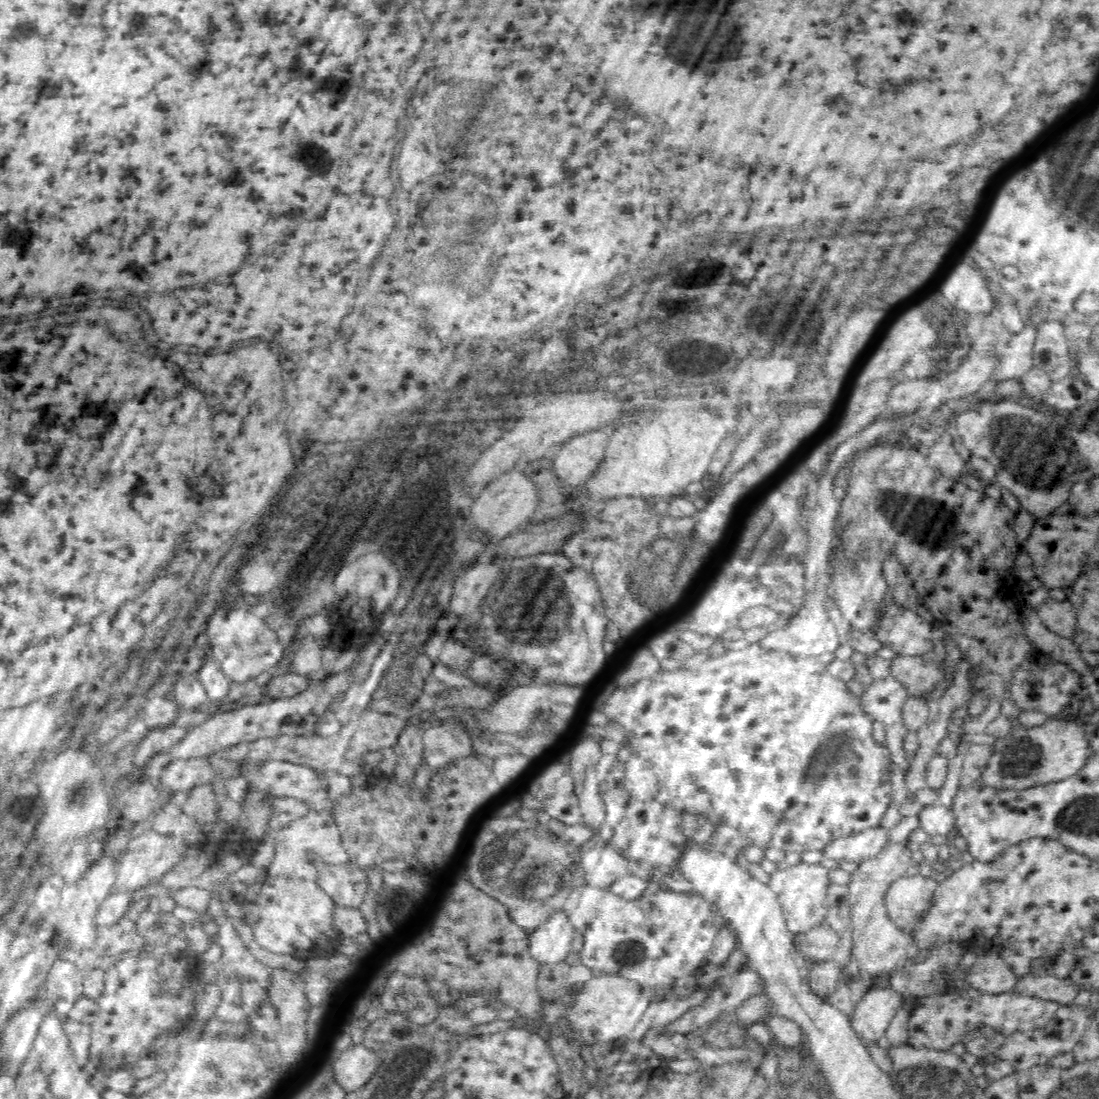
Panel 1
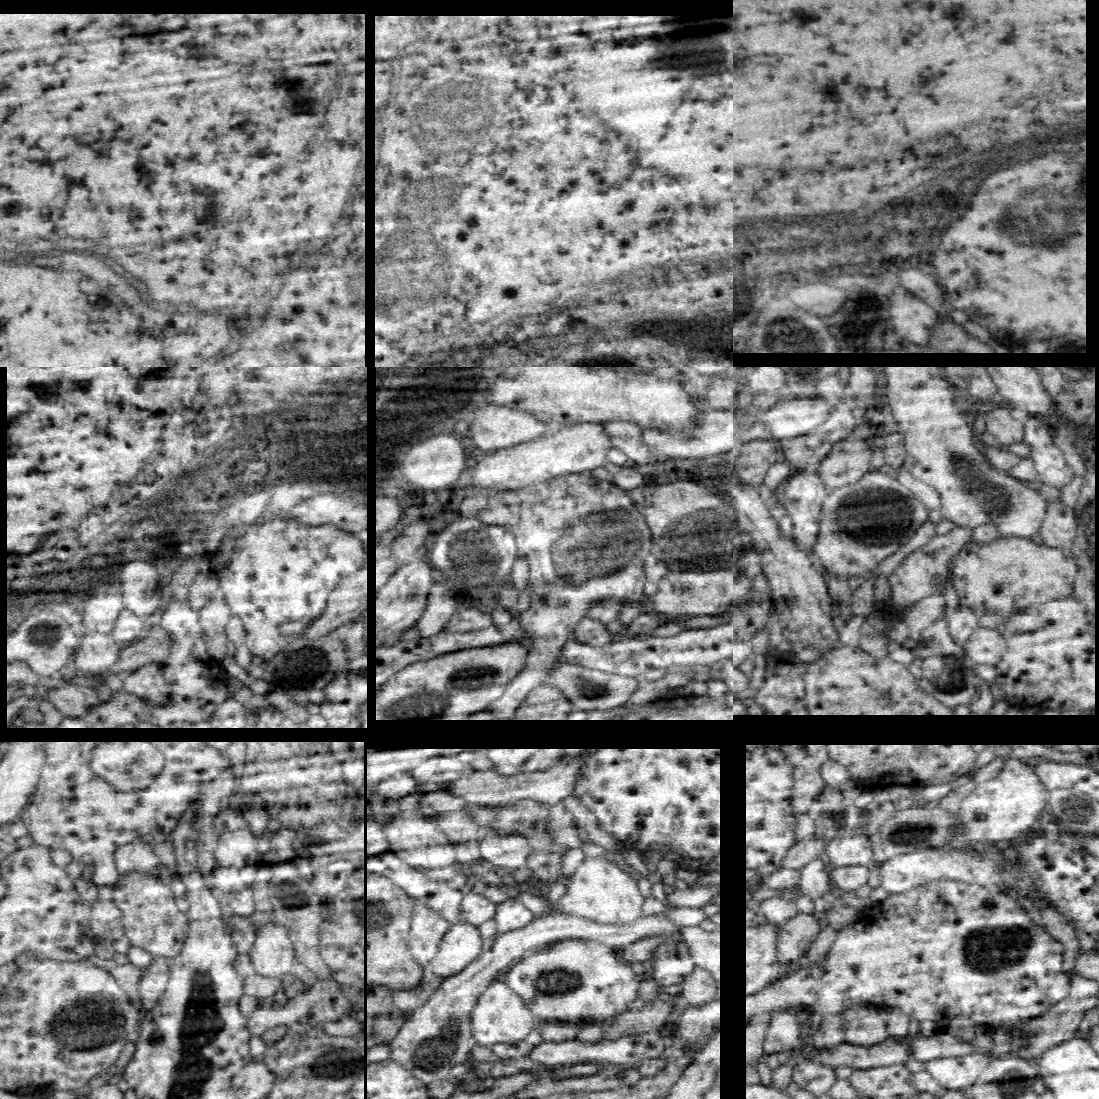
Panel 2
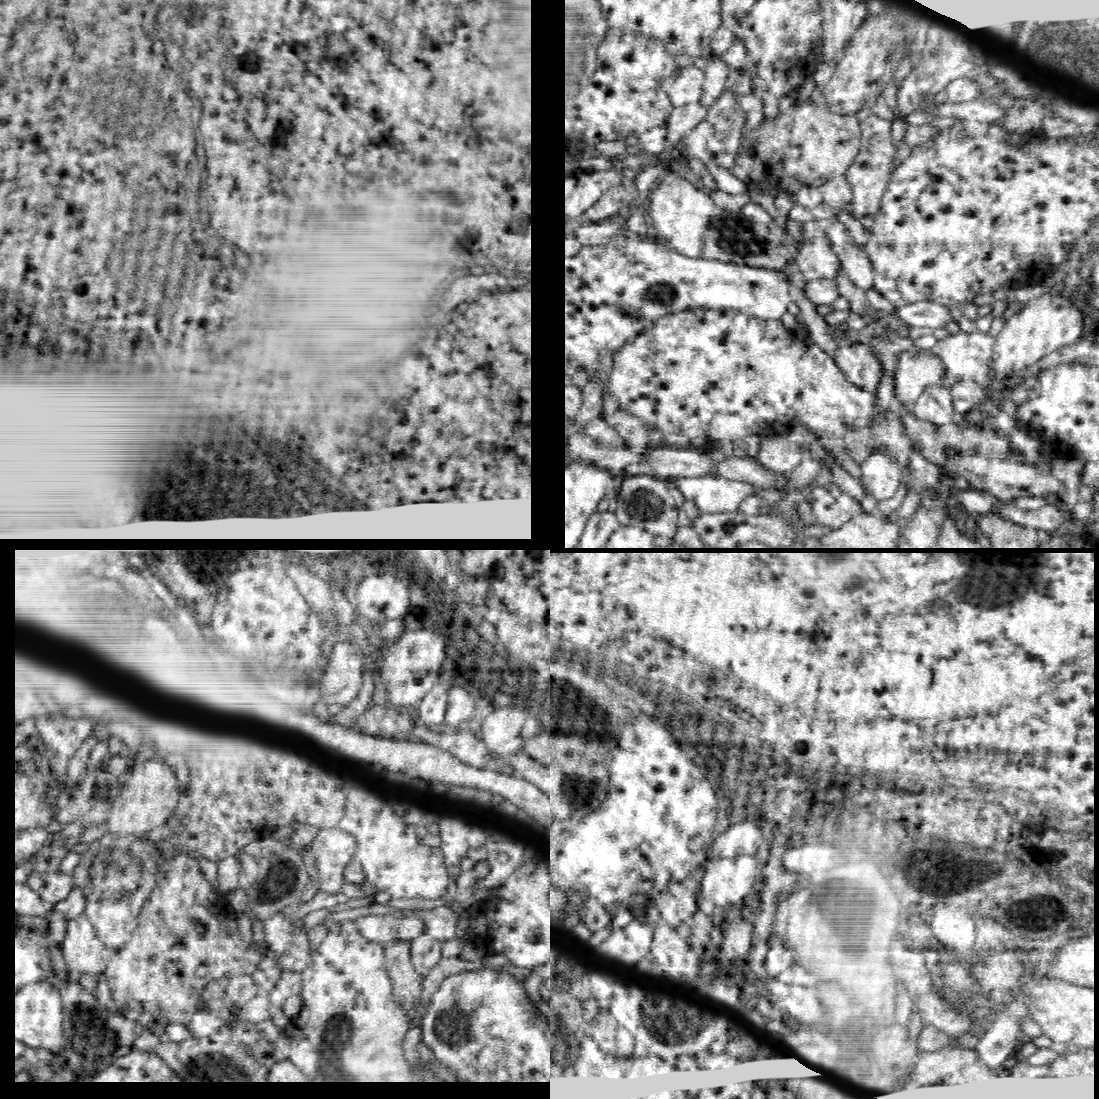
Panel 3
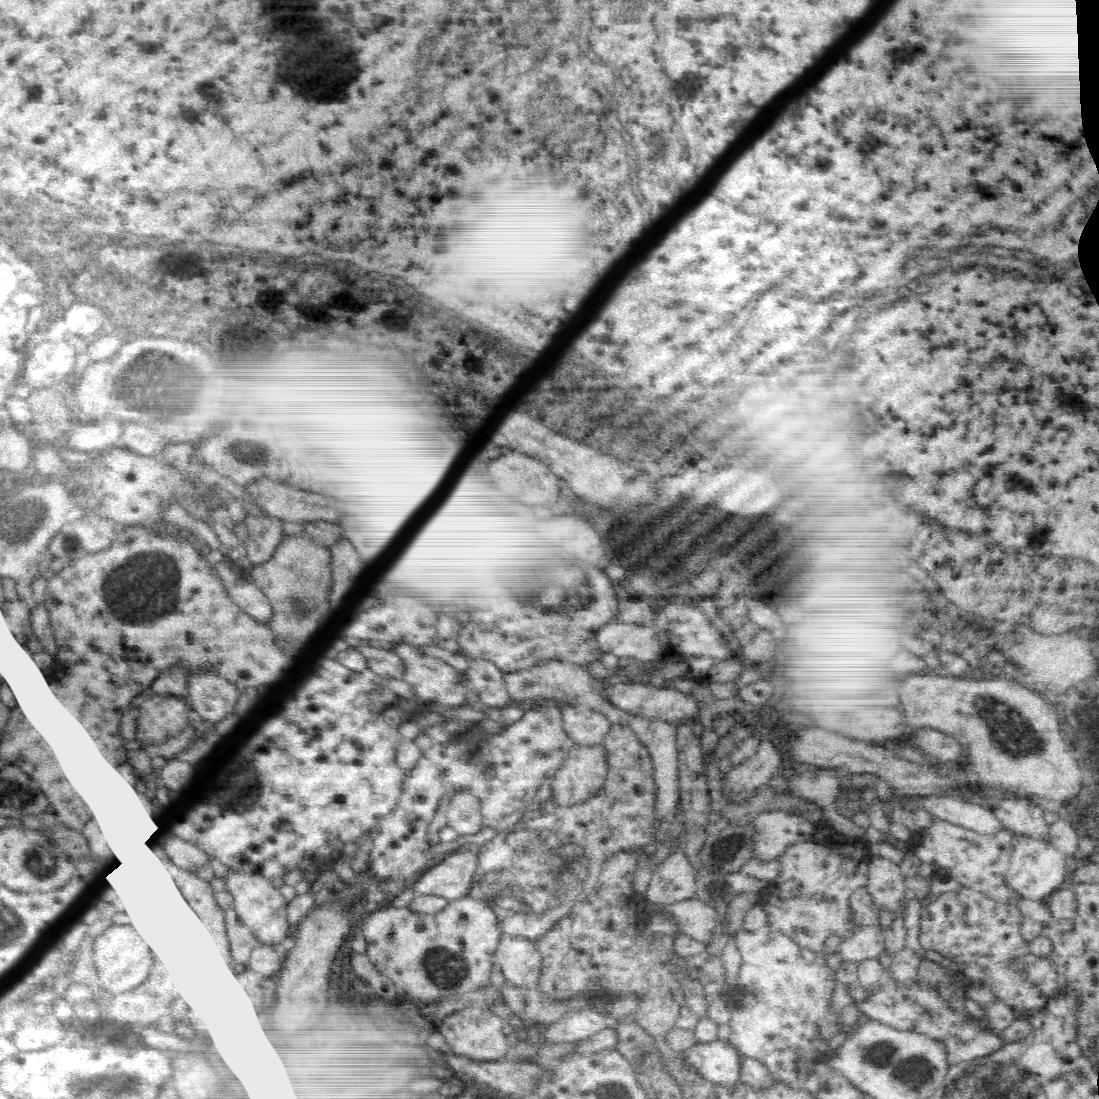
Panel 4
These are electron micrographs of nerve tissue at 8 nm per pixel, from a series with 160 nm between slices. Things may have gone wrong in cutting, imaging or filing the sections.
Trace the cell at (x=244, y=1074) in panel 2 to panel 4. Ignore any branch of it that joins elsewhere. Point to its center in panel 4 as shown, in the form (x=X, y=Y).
(x=716, y=1062)

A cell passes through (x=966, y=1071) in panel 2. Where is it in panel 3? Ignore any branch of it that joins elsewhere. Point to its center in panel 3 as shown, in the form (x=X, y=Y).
(x=716, y=495)

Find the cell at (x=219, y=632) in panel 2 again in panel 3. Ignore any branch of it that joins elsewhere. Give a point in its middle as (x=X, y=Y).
(x=342, y=680)

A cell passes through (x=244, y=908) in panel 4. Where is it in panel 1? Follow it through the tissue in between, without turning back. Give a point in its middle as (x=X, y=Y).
(x=802, y=892)

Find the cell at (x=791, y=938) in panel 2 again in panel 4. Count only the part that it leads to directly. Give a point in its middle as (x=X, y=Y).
(x=121, y=956)

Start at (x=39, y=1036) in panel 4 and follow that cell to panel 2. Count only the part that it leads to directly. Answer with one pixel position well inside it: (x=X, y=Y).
(x=870, y=1032)

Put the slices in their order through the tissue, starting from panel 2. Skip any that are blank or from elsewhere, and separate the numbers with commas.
2, 3, 1, 4

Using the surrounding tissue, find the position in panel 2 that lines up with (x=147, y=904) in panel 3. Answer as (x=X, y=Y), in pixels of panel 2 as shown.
(x=395, y=907)

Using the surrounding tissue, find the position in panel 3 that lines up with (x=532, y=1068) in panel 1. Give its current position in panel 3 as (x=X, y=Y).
(x=117, y=1077)

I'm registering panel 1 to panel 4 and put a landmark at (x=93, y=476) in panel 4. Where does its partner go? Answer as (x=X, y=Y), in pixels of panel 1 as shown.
(x=948, y=404)

